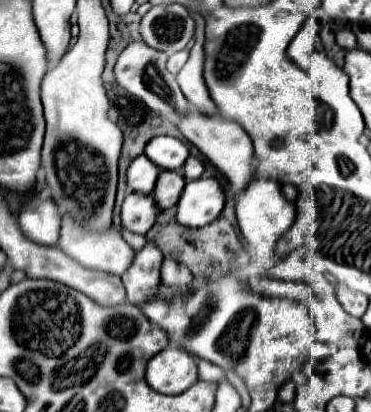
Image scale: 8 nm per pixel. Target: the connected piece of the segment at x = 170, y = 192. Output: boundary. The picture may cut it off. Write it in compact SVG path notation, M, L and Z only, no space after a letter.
M161 171L153 191L159 209L169 209L177 205L183 187L185 187L185 177L181 177L181 171Z

